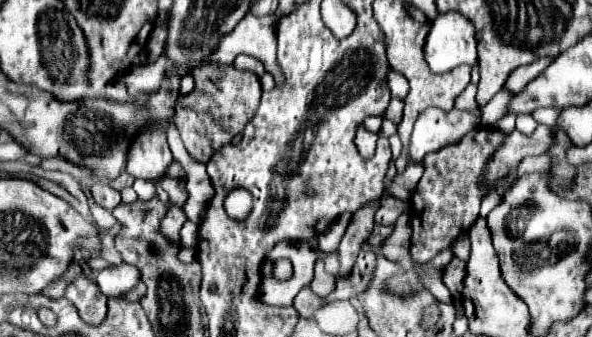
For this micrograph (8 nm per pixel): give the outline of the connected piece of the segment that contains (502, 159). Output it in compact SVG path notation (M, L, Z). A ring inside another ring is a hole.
M538 126L532 136L524 136L518 130L514 130L488 160L482 174L484 176L482 184L488 184L488 188L494 186L496 180L504 178L526 156L544 154L544 150L550 148L552 140L554 140L554 126Z

